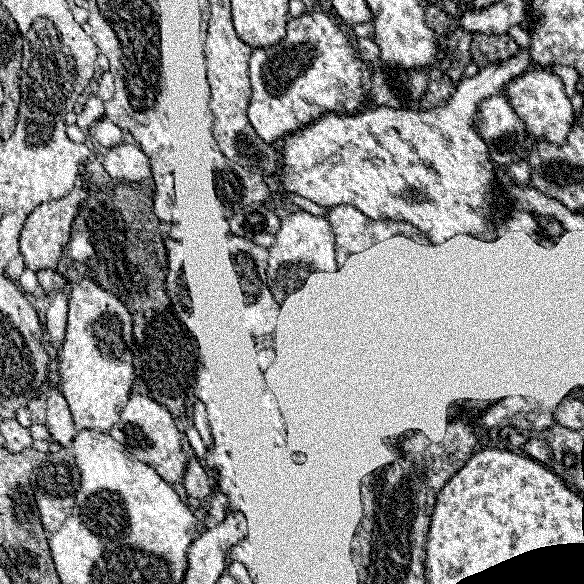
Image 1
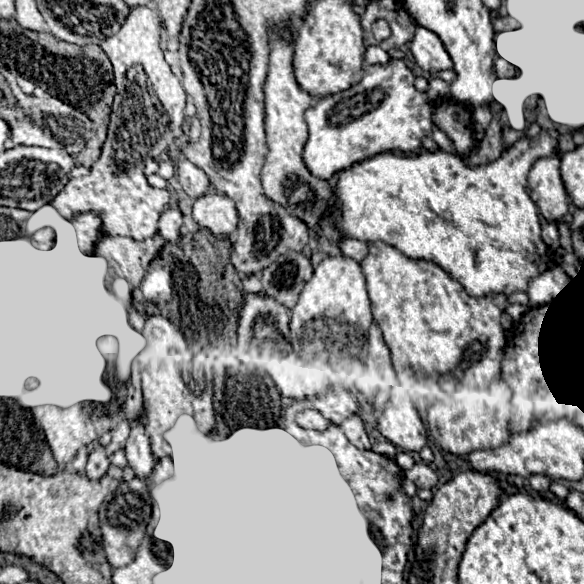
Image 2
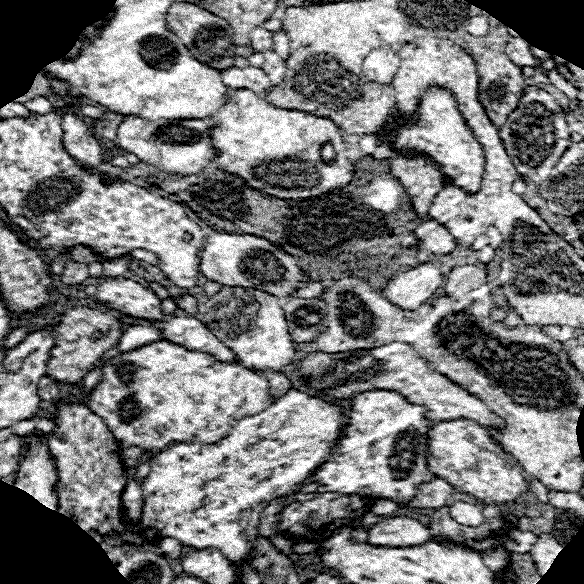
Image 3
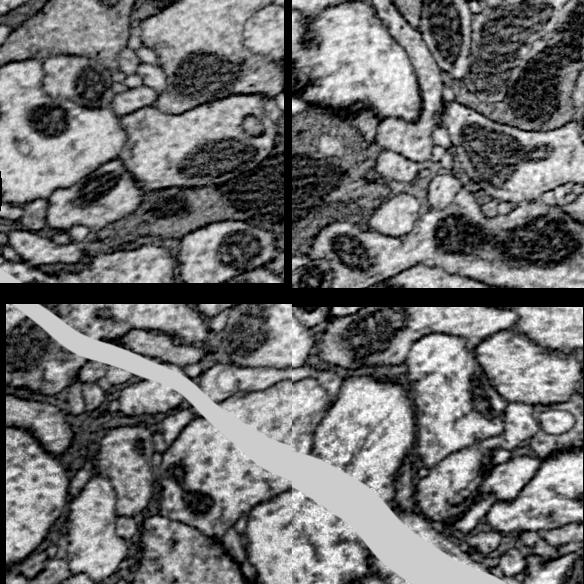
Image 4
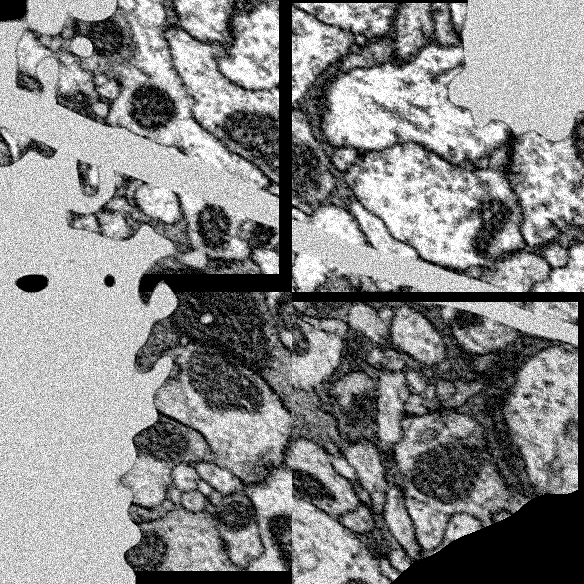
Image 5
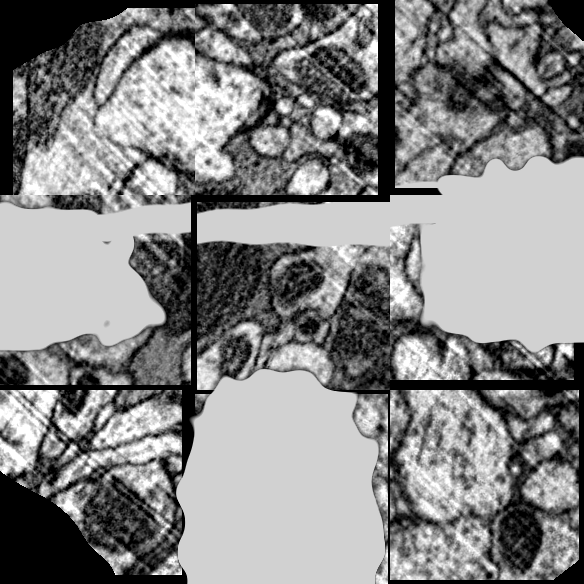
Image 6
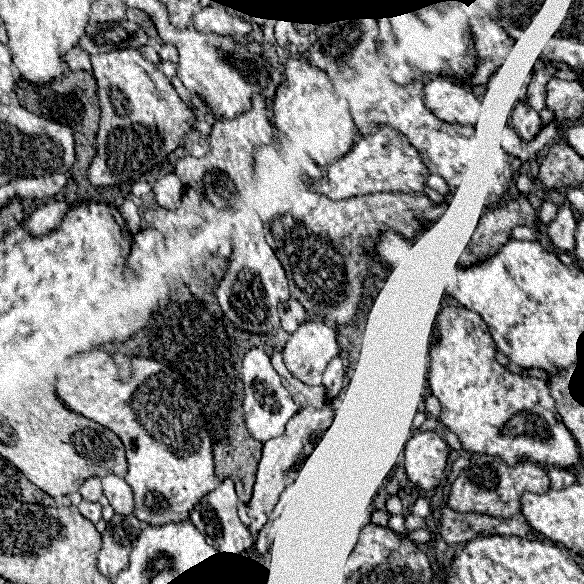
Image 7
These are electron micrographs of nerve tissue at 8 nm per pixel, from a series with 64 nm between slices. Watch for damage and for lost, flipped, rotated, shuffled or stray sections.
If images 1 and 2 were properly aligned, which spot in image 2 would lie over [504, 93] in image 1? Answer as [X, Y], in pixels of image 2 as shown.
[560, 158]

